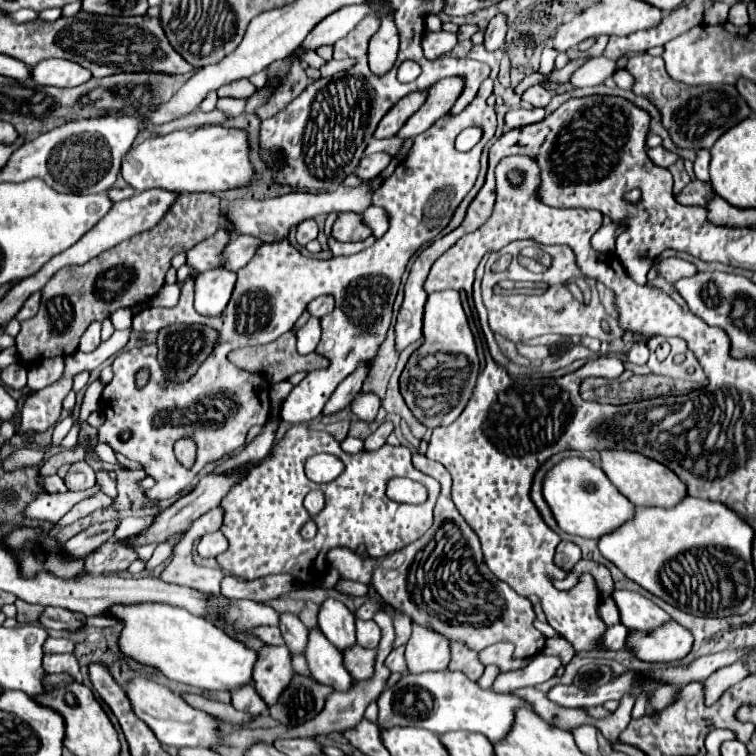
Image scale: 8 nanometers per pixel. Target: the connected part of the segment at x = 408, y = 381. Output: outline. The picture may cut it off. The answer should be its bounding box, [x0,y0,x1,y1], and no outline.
[400,290,478,430]

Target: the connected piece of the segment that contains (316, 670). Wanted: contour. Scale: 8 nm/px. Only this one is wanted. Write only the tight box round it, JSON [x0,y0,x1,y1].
[304,628,352,690]

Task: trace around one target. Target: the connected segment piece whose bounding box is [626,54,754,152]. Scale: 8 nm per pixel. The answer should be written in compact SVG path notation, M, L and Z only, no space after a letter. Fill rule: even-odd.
M648 54L632 56L628 58L626 70L634 76L632 92L636 96L648 98L660 110L662 124L678 148L690 148L694 152L702 148L710 150L724 132L728 132L732 126L754 114L740 96L740 92L736 90L736 86L720 86L720 84L688 86L668 76L662 58L654 58Z

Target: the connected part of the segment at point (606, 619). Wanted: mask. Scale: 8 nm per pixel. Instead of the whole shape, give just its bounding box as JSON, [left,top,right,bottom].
[600,596,620,626]

